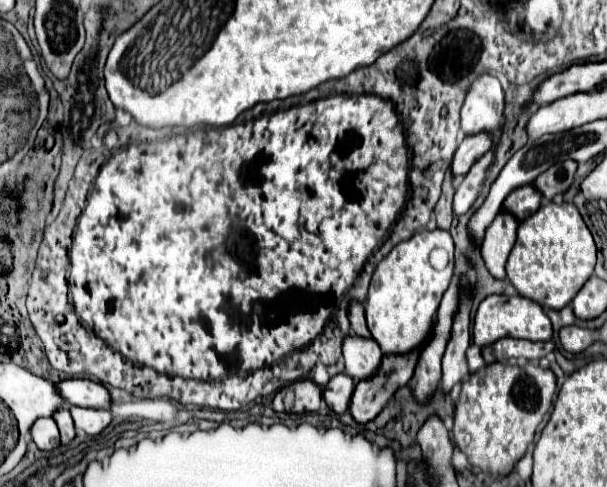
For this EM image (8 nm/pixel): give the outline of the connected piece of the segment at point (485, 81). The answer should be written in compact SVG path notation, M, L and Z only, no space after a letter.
M479 75L465 97L461 107L461 131L465 135L489 131L495 145L501 137L503 127L503 89L495 75Z

